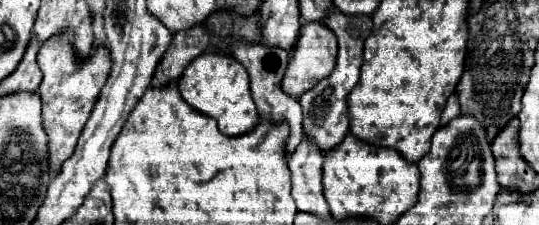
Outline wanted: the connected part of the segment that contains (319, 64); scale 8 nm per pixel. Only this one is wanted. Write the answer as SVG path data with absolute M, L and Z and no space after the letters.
M309 22L309 24L301 26L299 36L297 36L297 44L289 54L289 66L287 66L287 72L281 82L283 92L287 92L293 98L299 98L299 94L303 94L305 90L311 90L317 82L321 82L323 78L327 78L333 72L335 60L337 60L335 34L321 22Z

